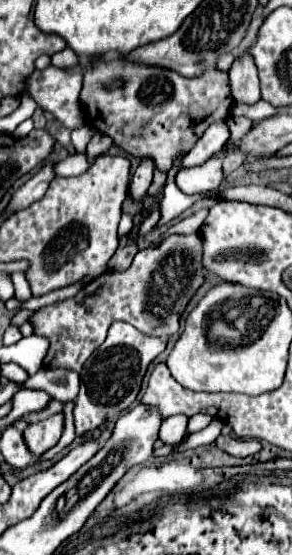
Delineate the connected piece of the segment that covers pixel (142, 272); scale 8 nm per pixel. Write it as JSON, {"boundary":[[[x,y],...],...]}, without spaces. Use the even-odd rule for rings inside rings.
{"boundary":[[[199,234],[169,236],[159,248],[137,252],[129,270],[109,270],[87,284],[75,298],[37,310],[31,318],[35,332],[47,336],[51,342],[43,366],[81,372],[93,350],[105,342],[107,330],[115,320],[127,322],[147,336],[167,338],[175,334],[179,330],[179,314],[203,284],[205,270],[201,256],[203,248]]]}

